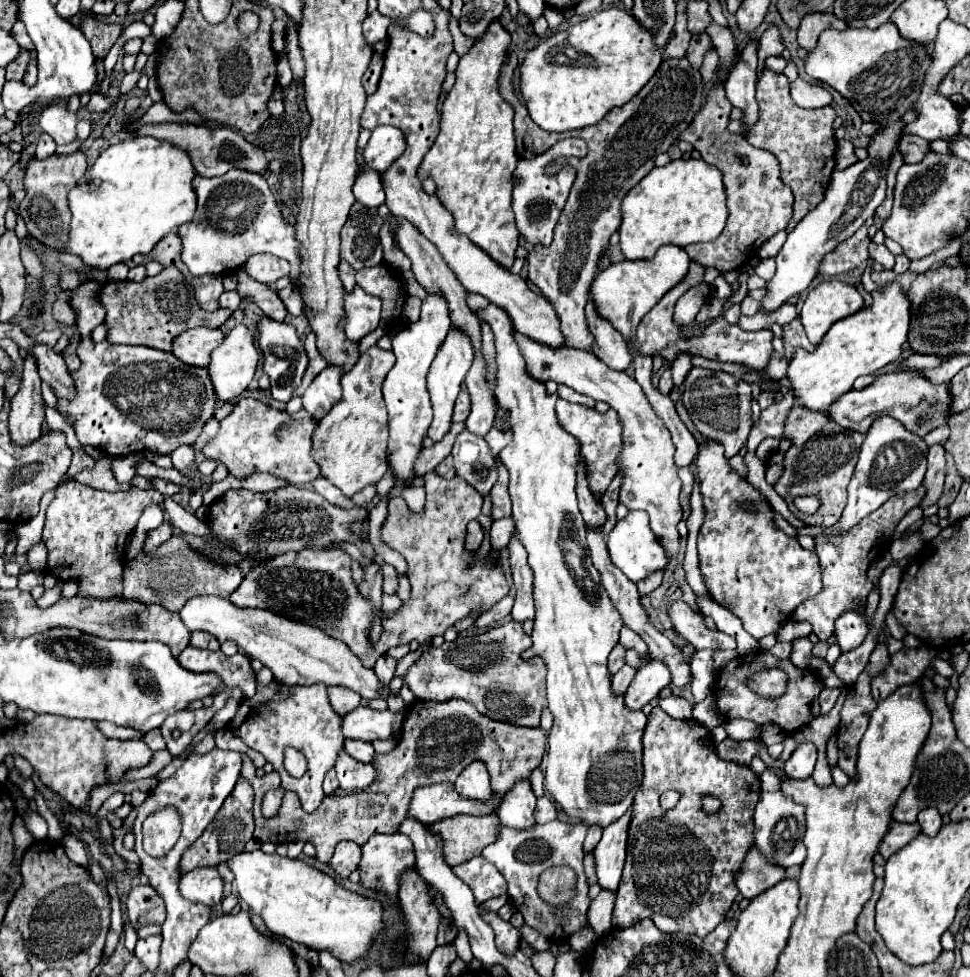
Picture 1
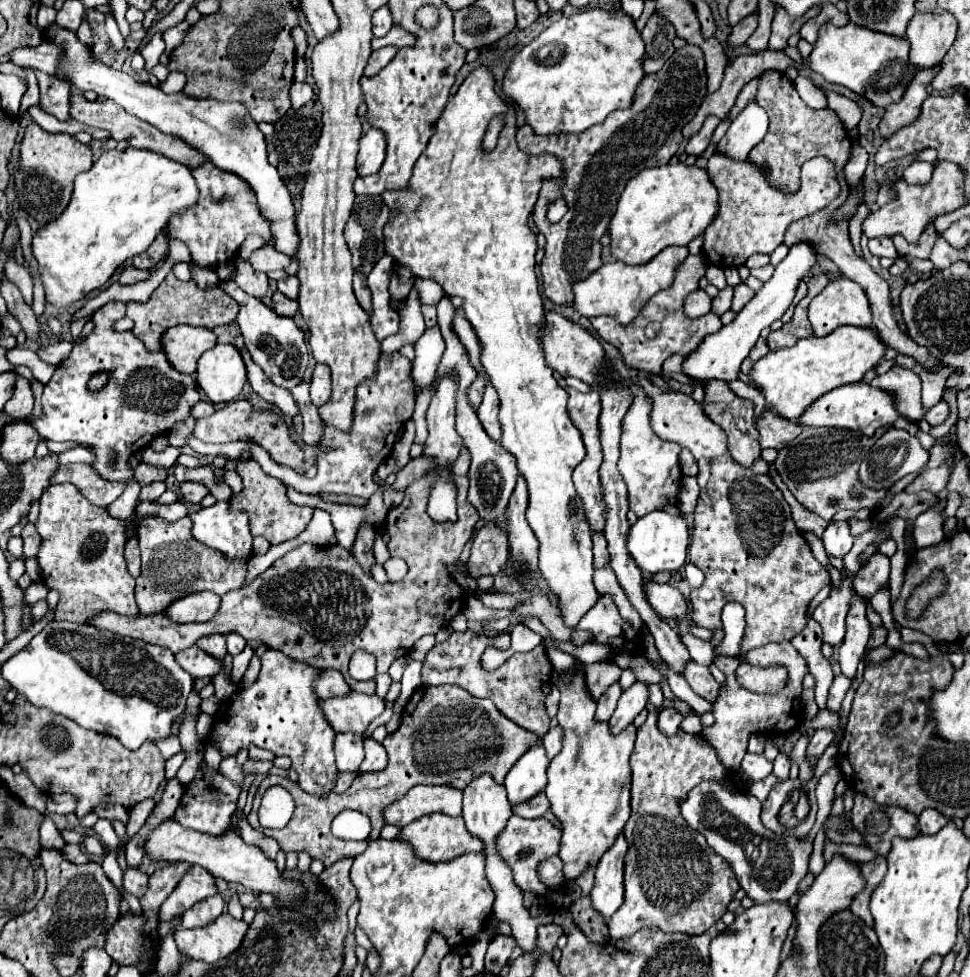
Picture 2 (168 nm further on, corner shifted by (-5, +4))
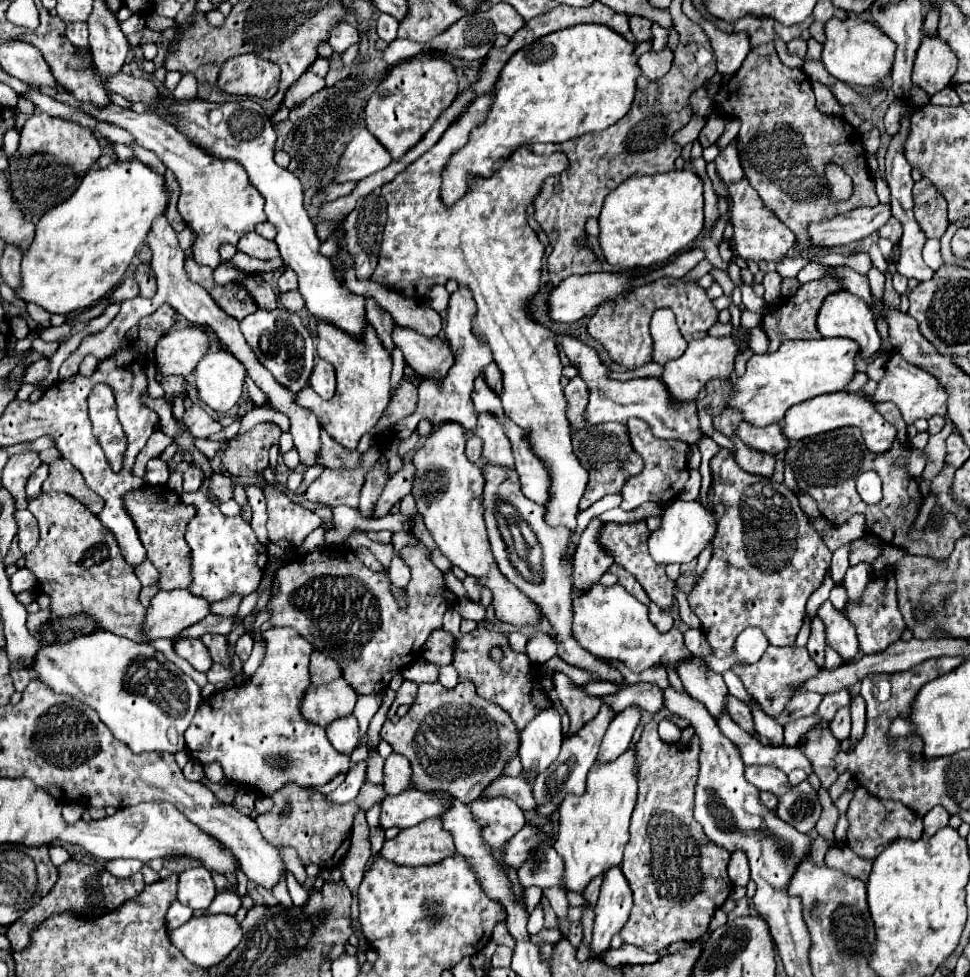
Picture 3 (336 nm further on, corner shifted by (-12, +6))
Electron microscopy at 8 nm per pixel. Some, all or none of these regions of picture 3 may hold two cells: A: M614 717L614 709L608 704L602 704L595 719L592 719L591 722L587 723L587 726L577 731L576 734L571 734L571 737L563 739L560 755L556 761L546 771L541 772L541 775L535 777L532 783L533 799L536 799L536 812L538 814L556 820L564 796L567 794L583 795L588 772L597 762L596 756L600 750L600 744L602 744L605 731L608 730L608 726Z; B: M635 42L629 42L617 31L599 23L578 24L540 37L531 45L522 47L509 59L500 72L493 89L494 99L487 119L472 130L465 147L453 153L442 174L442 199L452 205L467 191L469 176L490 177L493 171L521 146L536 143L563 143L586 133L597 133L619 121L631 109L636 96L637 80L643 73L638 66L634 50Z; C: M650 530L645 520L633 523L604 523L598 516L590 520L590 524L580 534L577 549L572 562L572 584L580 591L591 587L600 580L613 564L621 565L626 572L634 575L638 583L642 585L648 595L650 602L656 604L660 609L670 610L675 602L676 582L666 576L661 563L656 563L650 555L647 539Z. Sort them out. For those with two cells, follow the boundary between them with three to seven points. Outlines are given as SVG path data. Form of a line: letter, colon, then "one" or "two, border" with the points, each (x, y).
A: one
B: one
C: two, border (603, 524), (599, 529), (597, 539), (615, 561)

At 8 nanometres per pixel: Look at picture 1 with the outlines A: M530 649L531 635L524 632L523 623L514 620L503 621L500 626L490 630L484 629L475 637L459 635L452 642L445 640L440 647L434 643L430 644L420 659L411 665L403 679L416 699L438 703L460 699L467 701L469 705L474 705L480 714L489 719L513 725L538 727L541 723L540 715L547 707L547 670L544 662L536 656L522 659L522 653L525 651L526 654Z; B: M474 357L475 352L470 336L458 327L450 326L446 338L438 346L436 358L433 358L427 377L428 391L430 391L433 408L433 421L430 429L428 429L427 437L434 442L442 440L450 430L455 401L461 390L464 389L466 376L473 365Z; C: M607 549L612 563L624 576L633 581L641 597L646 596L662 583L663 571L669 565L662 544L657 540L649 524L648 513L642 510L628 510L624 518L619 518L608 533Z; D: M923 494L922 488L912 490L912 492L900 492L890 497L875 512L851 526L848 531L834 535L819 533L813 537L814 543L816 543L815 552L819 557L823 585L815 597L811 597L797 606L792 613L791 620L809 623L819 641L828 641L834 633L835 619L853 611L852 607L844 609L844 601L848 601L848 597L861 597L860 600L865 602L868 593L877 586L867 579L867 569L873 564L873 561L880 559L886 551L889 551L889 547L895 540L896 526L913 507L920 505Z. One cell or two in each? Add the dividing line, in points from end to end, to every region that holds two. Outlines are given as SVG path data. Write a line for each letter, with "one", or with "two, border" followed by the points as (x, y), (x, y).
A: one
B: one
C: two, border (663, 570), (657, 569), (652, 571), (635, 584)
D: one

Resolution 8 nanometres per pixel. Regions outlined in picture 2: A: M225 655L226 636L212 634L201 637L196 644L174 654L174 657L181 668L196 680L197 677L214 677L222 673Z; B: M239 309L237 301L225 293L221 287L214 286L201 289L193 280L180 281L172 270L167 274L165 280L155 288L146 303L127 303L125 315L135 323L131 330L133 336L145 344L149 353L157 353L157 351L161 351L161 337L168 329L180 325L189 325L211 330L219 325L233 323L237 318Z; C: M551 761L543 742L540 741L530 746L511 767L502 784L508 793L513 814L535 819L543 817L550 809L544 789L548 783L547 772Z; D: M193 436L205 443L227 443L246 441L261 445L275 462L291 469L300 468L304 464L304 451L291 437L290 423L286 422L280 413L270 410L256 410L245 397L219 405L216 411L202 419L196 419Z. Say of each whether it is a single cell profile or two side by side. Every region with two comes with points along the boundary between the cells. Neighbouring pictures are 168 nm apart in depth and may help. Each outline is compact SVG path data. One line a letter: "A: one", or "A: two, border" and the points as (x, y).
A: two, border (195, 646), (198, 646), (222, 663)
B: one
C: two, border (543, 791), (541, 790), (526, 800), (519, 801), (512, 806)
D: one

